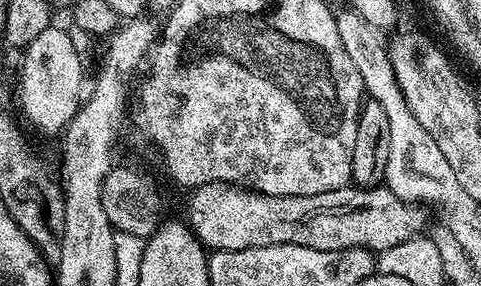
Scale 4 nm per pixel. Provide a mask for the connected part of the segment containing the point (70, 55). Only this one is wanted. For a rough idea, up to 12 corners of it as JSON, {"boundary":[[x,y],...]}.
{"boundary":[[57,25],[27,44],[20,97],[44,135],[81,108],[84,67]]}

